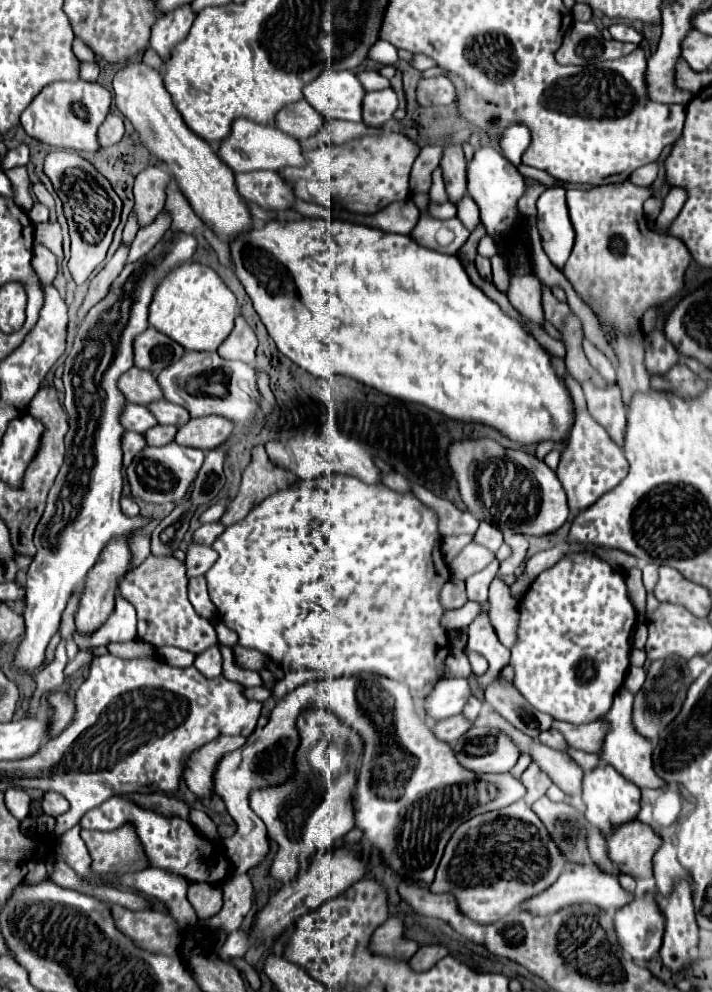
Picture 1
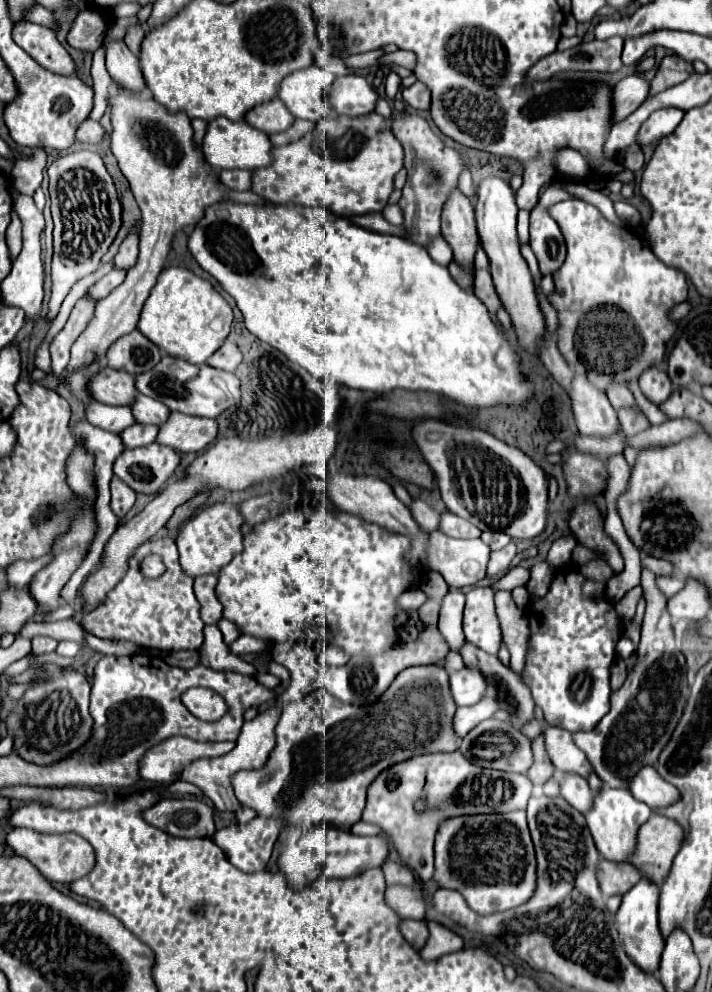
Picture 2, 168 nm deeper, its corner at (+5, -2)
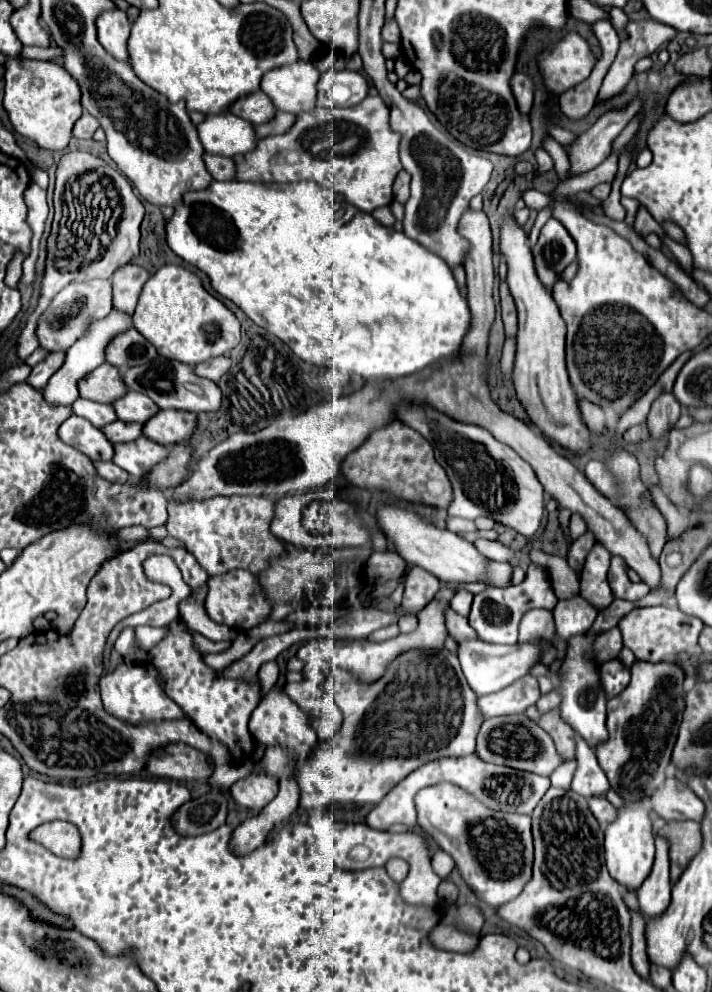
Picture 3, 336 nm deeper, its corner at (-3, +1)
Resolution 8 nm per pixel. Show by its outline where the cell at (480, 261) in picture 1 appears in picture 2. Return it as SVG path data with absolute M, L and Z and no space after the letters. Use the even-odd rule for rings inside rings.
M476 269L474 295L488 307L490 313L496 313L496 309L500 307L500 297L494 289L494 283L492 283L492 277L490 277L488 269Z

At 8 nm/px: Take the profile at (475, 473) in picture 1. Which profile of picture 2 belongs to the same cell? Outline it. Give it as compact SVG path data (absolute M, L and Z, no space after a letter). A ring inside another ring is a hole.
M436 419L418 423L412 435L420 453L424 455L426 463L432 467L438 479L442 501L446 503L448 511L474 523L480 531L502 531L514 539L532 539L546 529L548 525L548 475L524 451L496 439L494 435L482 429L452 427Z

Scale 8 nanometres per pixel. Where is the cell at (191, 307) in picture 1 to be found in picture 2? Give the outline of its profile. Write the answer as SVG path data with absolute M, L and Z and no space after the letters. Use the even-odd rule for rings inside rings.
M168 267L160 273L150 297L144 303L138 329L164 353L190 363L206 359L222 345L232 325L232 309L224 297L202 277L184 267Z

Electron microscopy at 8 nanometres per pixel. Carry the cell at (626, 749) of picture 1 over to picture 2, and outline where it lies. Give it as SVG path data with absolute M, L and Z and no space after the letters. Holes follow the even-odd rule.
M646 765L644 769L640 769L640 773L636 773L630 785L630 793L652 809L668 807L678 799L678 789L666 783L652 765Z

